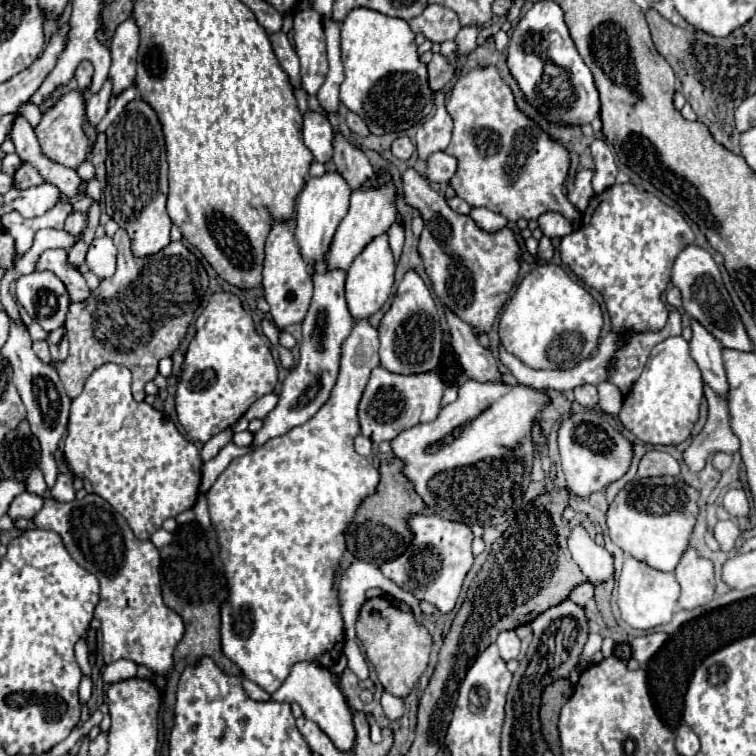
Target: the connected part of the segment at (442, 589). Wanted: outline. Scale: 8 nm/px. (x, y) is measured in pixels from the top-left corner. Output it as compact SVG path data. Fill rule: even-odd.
M424 512L410 514L406 522L408 530L412 532L408 548L398 558L384 562L380 570L402 590L414 594L418 600L434 604L440 612L446 614L456 606L462 582L474 564L474 554L472 554L474 534L466 524L448 522L436 514L424 514Z

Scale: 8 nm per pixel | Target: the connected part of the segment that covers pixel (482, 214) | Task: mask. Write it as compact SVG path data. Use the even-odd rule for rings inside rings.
M474 208L474 210L470 212L470 216L472 216L472 220L474 220L480 228L484 228L484 230L488 230L488 232L496 232L496 230L500 230L500 226L506 226L506 224L508 224L508 220L506 220L504 216L496 214L496 212L488 210L488 208Z

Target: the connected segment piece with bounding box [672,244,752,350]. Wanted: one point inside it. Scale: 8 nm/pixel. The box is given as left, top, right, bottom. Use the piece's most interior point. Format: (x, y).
(704, 297)

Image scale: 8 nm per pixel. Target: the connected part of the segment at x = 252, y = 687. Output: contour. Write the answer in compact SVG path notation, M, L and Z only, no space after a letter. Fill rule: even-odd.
M244 680L244 692L252 698L252 700L270 700L270 694L266 690L262 690L258 684Z

